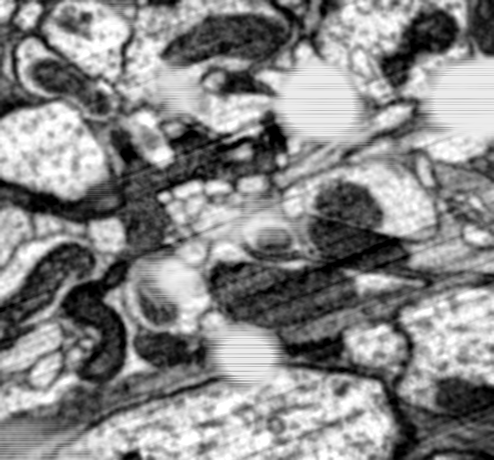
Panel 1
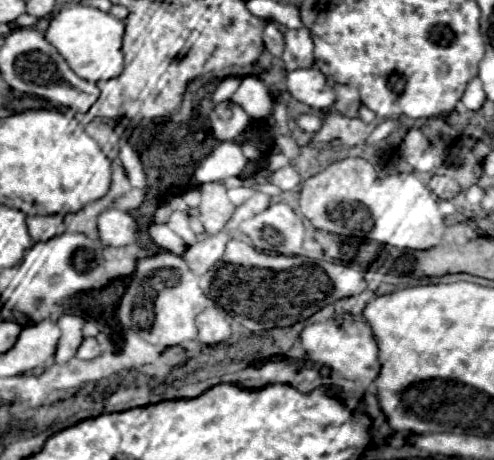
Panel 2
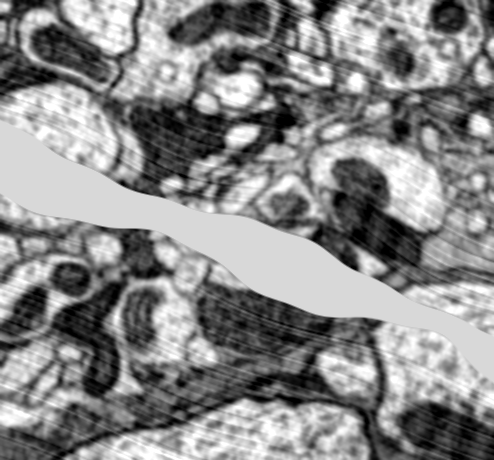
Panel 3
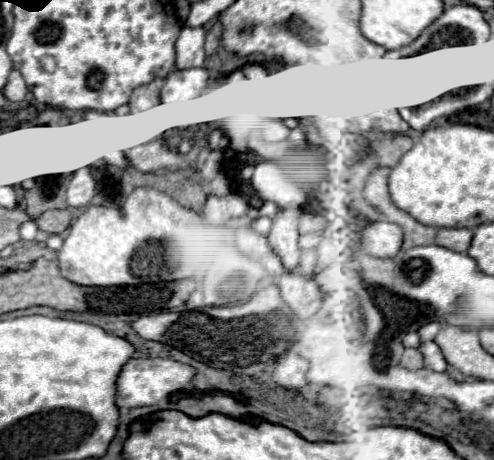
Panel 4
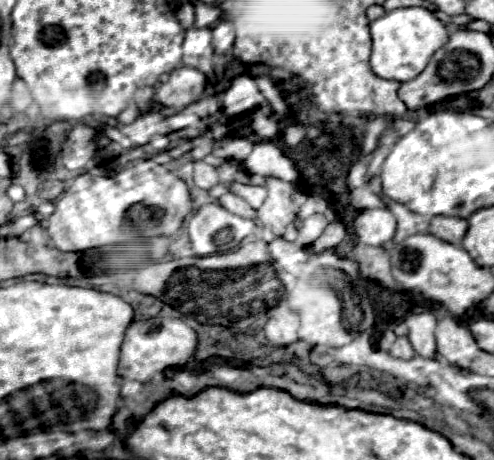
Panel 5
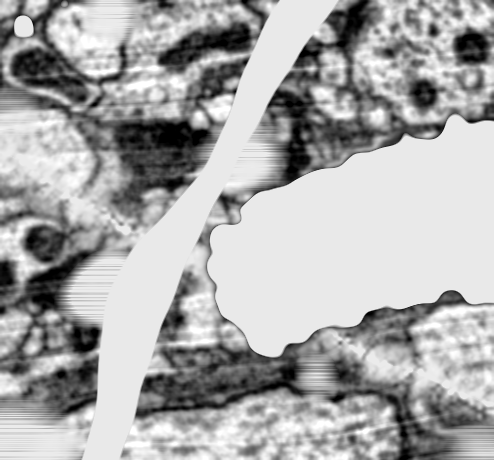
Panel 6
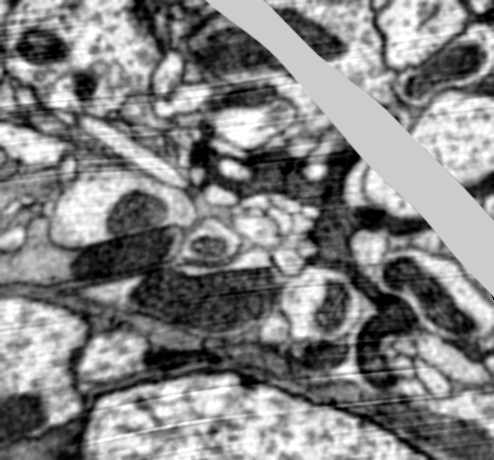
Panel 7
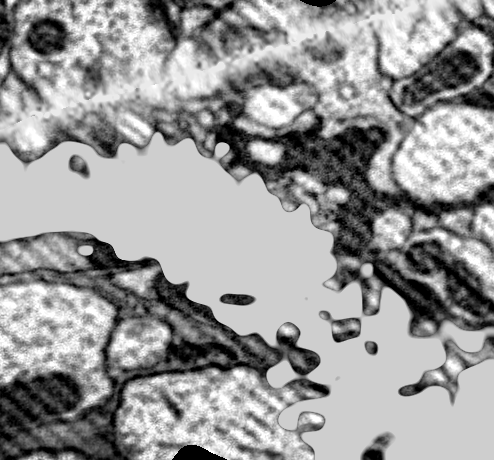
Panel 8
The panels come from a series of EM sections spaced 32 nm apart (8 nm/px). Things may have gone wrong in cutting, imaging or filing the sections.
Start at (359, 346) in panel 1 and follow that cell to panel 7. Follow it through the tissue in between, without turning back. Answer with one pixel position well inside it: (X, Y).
(110, 356)

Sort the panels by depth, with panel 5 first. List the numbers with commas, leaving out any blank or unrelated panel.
5, 2, 4, 6, 3, 8, 7, 1

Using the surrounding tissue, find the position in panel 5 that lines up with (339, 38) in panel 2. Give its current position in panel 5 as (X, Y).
(154, 38)

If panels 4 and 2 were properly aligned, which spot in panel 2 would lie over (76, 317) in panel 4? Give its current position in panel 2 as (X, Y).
(425, 281)

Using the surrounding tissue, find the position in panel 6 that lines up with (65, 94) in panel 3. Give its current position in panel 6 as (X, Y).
(41, 116)

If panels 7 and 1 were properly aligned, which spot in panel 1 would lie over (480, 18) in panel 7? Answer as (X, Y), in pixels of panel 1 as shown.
(29, 31)

